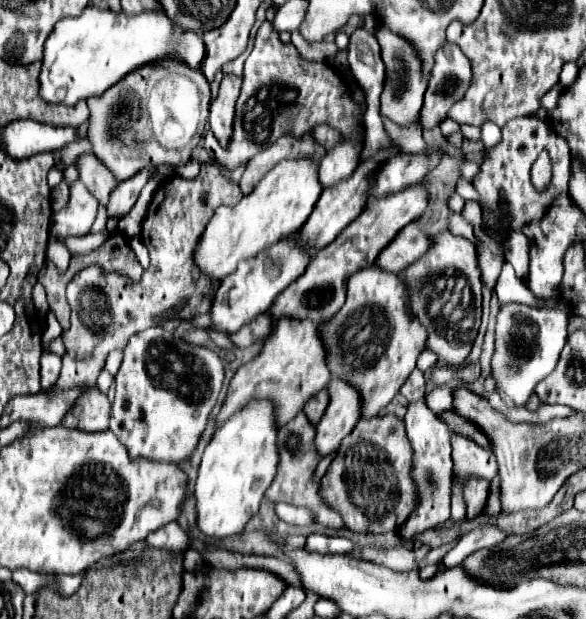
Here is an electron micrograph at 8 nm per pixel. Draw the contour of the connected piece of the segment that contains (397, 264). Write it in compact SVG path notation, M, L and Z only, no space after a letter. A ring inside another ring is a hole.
M418 223L406 225L386 249L382 249L382 255L378 255L376 265L390 273L400 273L400 269L406 269L412 265L426 249L430 247L430 235L426 235Z

